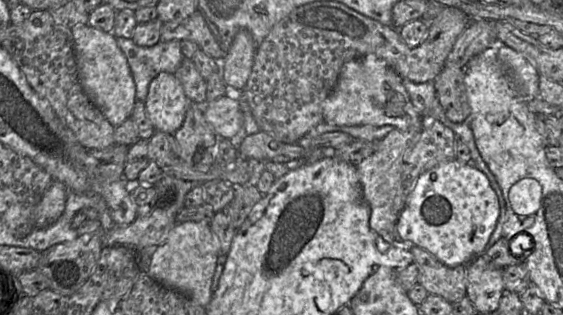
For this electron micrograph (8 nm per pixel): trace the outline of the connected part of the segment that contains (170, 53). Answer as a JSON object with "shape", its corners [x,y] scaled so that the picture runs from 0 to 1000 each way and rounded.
{"shape":[[[204,121],[226,187],[247,321],[259,317],[265,267],[282,232],[309,235],[327,187],[318,127],[282,130],[268,149],[252,149],[233,121]]]}

